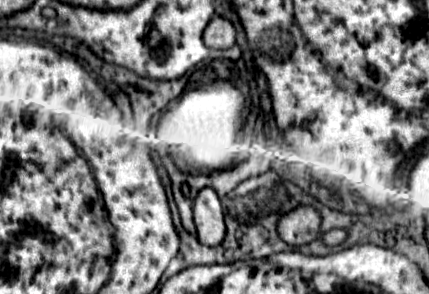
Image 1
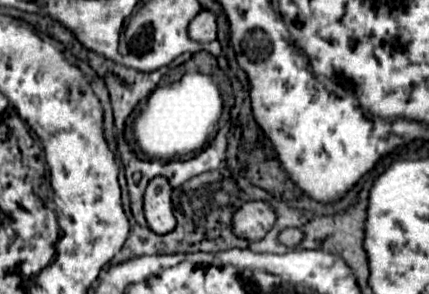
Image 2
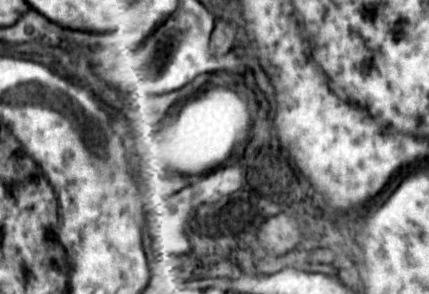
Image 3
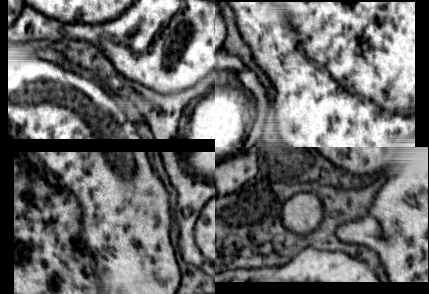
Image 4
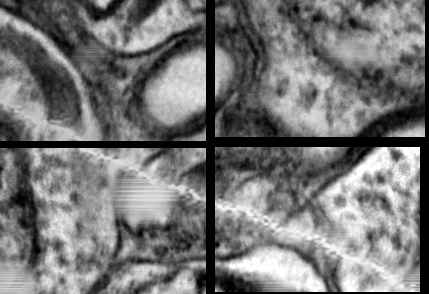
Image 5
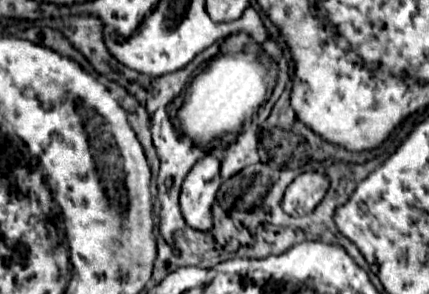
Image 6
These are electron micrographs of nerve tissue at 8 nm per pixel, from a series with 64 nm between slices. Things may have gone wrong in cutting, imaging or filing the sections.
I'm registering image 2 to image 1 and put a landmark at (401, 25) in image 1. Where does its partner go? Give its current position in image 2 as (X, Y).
(379, 37)

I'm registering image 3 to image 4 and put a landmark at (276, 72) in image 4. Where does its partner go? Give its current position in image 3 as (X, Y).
(289, 77)

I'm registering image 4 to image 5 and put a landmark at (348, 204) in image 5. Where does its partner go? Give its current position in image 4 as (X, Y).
(402, 203)

